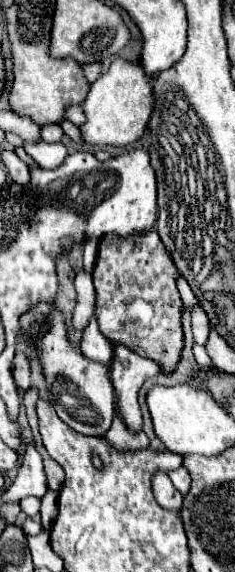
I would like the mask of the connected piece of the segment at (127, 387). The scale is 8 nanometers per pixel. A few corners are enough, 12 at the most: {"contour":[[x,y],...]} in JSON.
{"contour":[[115,345],[111,383],[131,431],[141,429],[137,391],[161,365]]}

